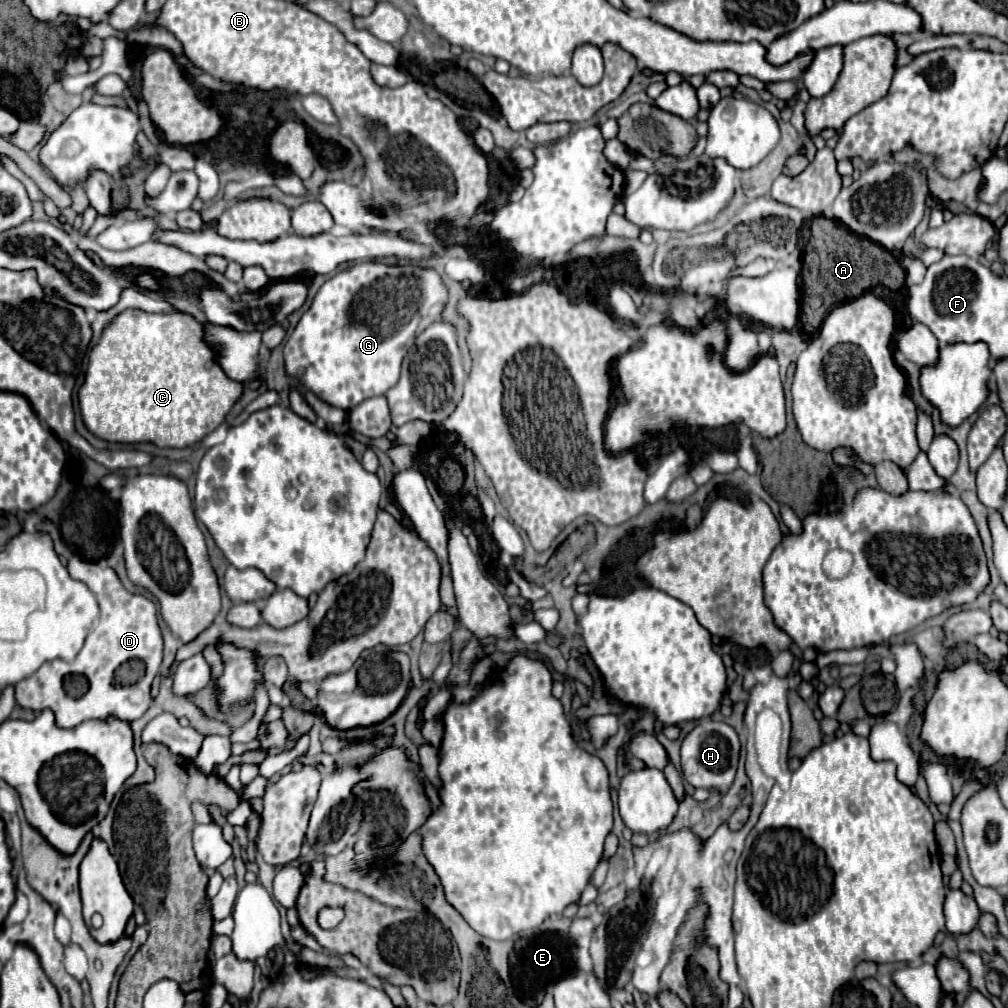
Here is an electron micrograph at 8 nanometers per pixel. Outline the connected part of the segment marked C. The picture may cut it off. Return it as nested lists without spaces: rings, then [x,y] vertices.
[[[124,310],[122,314],[118,314],[112,322],[108,322],[104,326],[104,332],[102,332],[100,340],[90,350],[86,378],[84,378],[84,384],[78,390],[78,406],[80,406],[80,414],[82,414],[82,420],[84,420],[86,428],[94,436],[98,436],[102,440],[108,440],[108,442],[124,442],[124,444],[152,442],[152,444],[156,444],[160,448],[184,448],[184,446],[194,446],[196,442],[200,442],[202,438],[206,438],[210,432],[214,432],[224,422],[224,418],[230,412],[232,404],[242,396],[242,390],[244,390],[244,386],[224,374],[224,370],[220,368],[220,364],[216,362],[216,354],[212,352],[212,348],[204,344],[204,340],[202,340],[202,324],[194,316],[182,314],[182,312],[148,314],[148,312],[142,312],[142,310]]]

